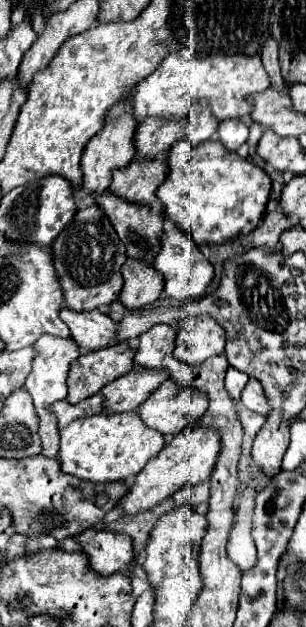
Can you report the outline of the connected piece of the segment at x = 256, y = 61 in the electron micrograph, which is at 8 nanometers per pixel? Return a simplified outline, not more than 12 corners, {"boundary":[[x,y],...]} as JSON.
{"boundary":[[180,49],[138,83],[134,119],[246,117],[270,87],[260,53]]}

